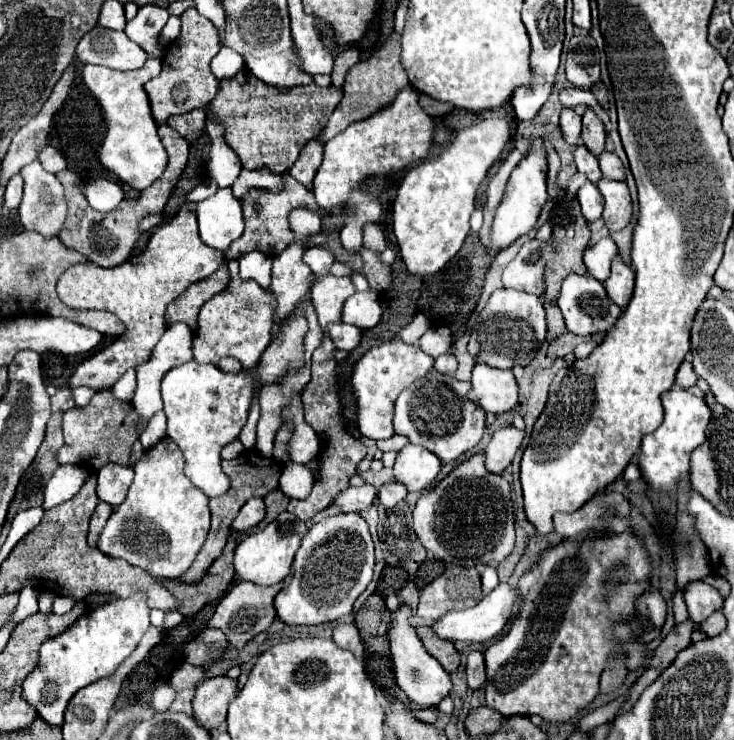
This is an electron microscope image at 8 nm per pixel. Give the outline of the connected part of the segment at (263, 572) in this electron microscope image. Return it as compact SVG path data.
M281 512L261 532L247 536L235 548L235 572L237 572L239 580L263 584L263 586L283 582L291 572L291 562L295 558L295 552L299 550L299 544L301 544L301 538L305 536L305 532L307 532L307 524L301 518L297 518L291 512Z

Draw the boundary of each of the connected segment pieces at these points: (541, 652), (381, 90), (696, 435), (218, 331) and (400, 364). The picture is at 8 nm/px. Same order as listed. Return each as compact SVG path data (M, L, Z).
M637 534L585 540L583 546L569 540L545 550L537 566L519 580L523 602L511 630L485 650L487 708L505 718L539 714L553 722L567 722L577 716L579 710L587 708L597 696L599 676L613 652L611 628L615 622L633 614L633 600L647 590L649 572L649 556Z
M391 32L391 36L375 50L373 56L369 56L367 60L361 60L357 62L349 72L347 72L347 78L345 78L345 84L343 84L343 92L345 92L345 98L339 102L339 106L335 108L335 112L331 114L327 126L321 130L321 134L315 138L317 142L325 144L327 140L331 140L335 134L343 132L349 124L353 122L359 122L363 118L369 118L373 116L375 112L381 112L385 106L389 106L395 96L409 86L409 80L407 80L407 74L399 62L399 46L401 46L401 38L397 32Z
M671 388L661 396L663 408L665 408L665 420L663 424L647 434L641 442L641 454L639 454L639 470L645 482L655 490L663 494L677 494L681 482L689 486L689 452L705 442L705 428L711 418L711 410L705 404L703 398L697 398L681 388Z
M229 262L231 282L227 290L213 296L203 304L199 312L199 328L193 336L193 358L203 364L217 364L223 356L235 356L245 372L255 372L261 360L261 354L267 350L271 340L273 318L271 310L275 308L275 298L269 290L255 286L253 280L241 282L237 276L237 262Z
M399 340L383 342L381 346L373 346L367 350L355 364L351 374L351 386L357 400L357 428L363 436L379 440L391 438L393 432L393 404L397 396L411 386L417 378L423 378L433 366L433 358L425 354L419 346L405 344Z

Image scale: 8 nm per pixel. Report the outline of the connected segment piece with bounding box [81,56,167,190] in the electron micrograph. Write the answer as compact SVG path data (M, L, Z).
M147 56L147 62L139 70L119 72L107 66L85 64L81 78L91 94L97 98L105 112L107 132L99 148L99 162L103 168L111 170L121 182L129 184L135 190L149 188L167 166L167 152L157 136L157 124L151 116L149 98L143 90L143 84L155 78L161 72L161 60Z

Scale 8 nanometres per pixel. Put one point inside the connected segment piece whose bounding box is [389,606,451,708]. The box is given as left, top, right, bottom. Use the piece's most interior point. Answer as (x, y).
(422, 678)

